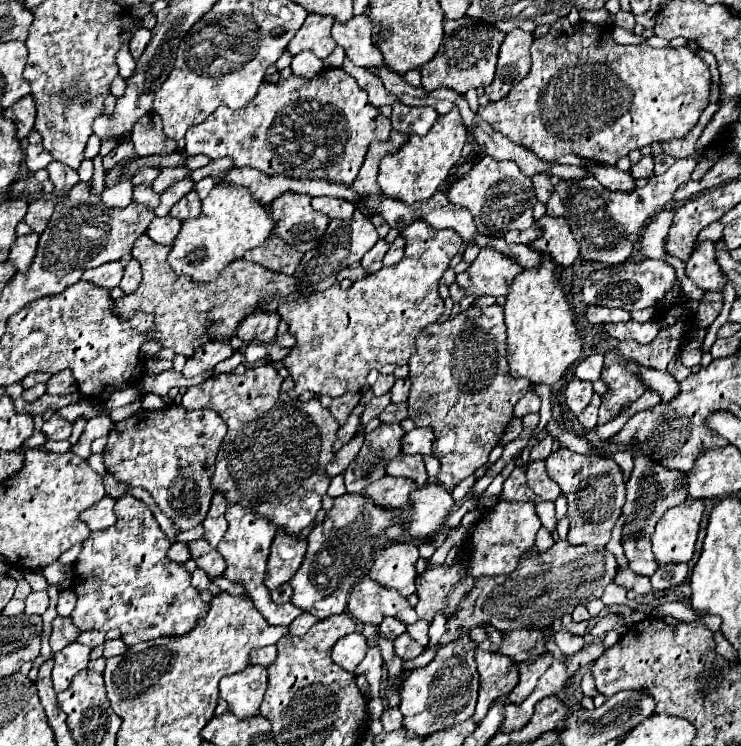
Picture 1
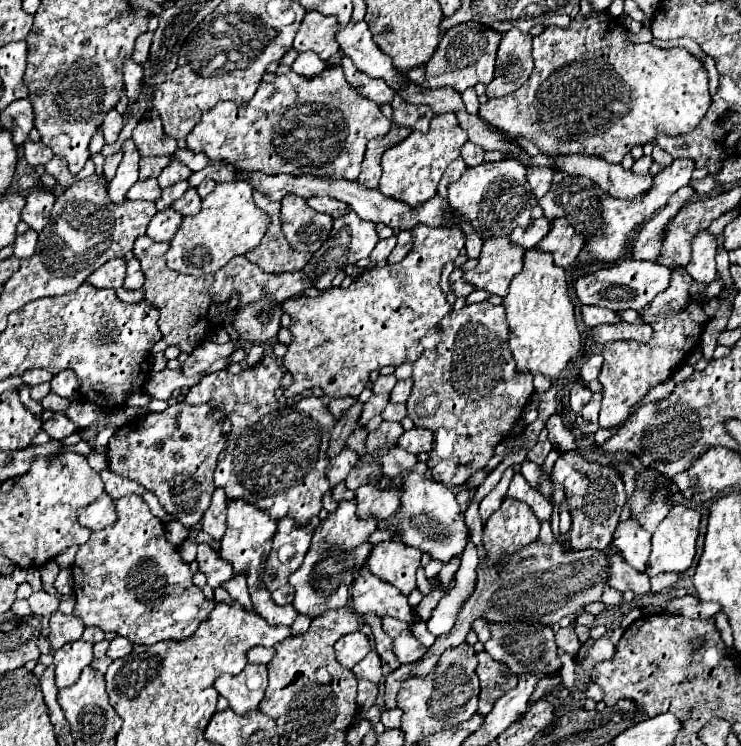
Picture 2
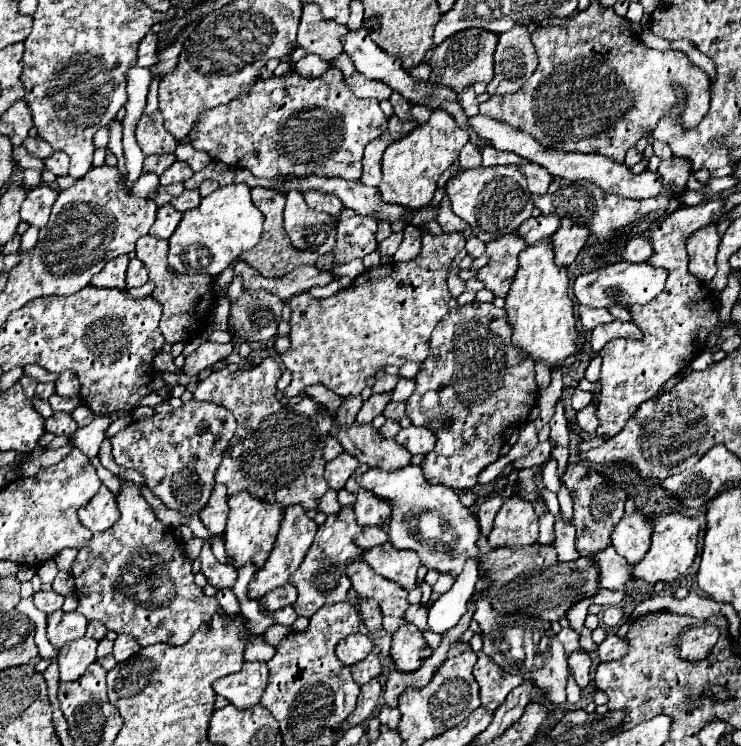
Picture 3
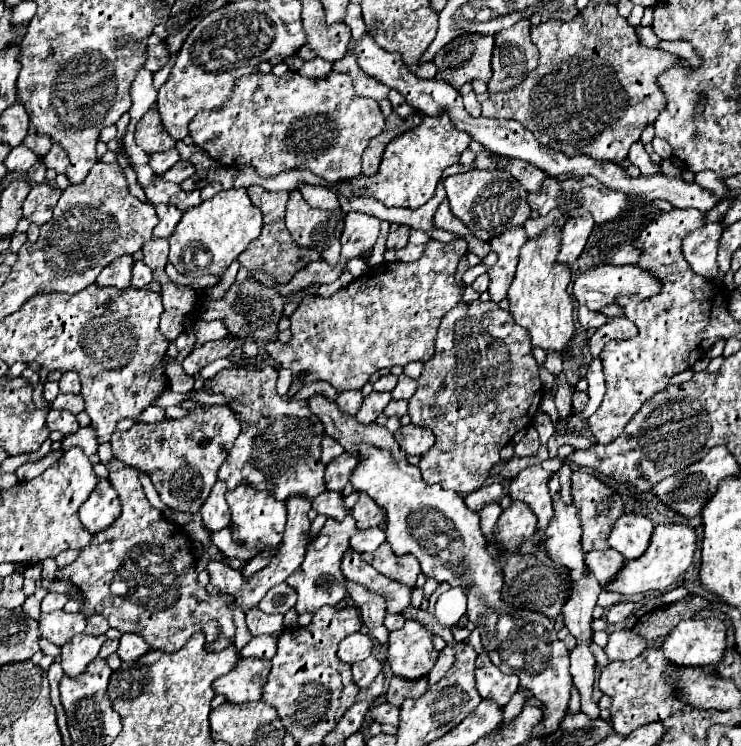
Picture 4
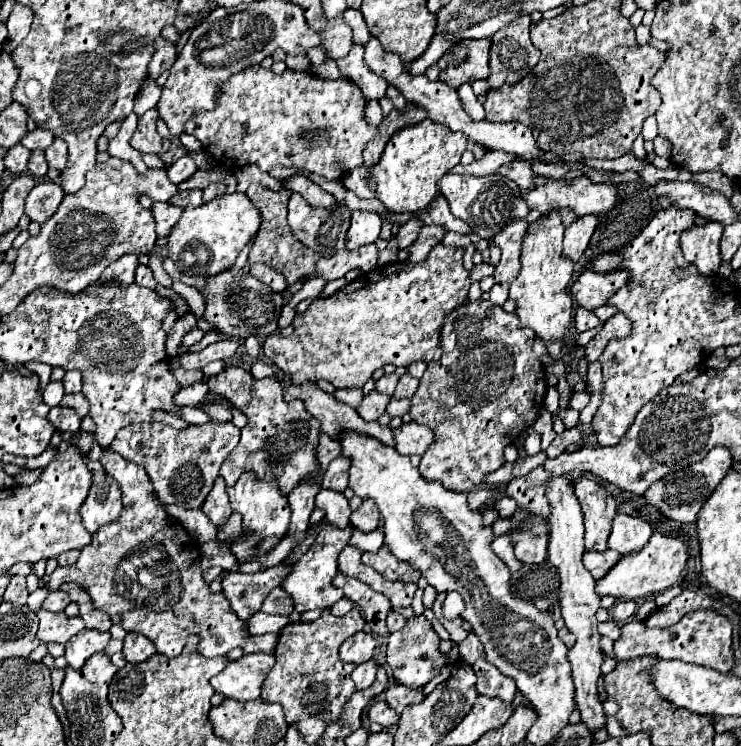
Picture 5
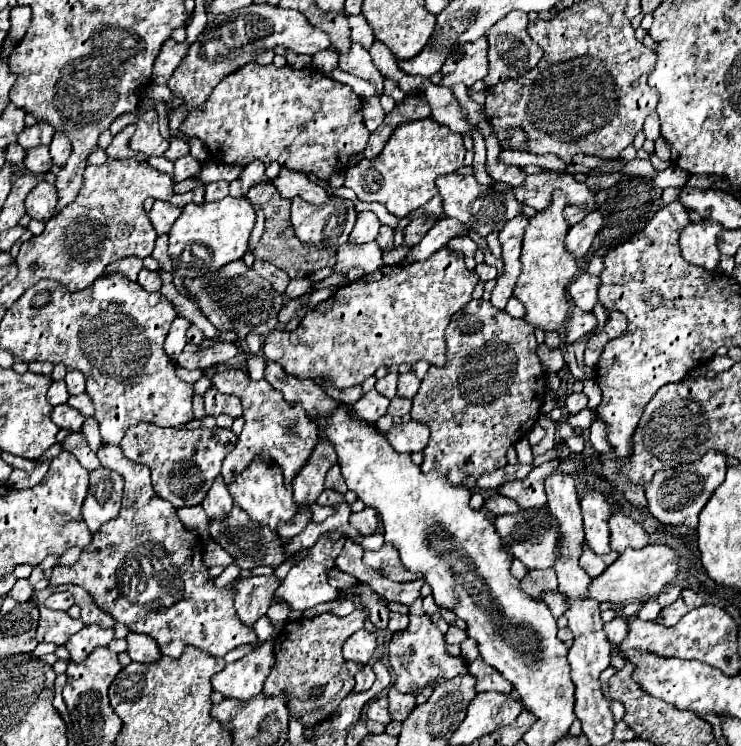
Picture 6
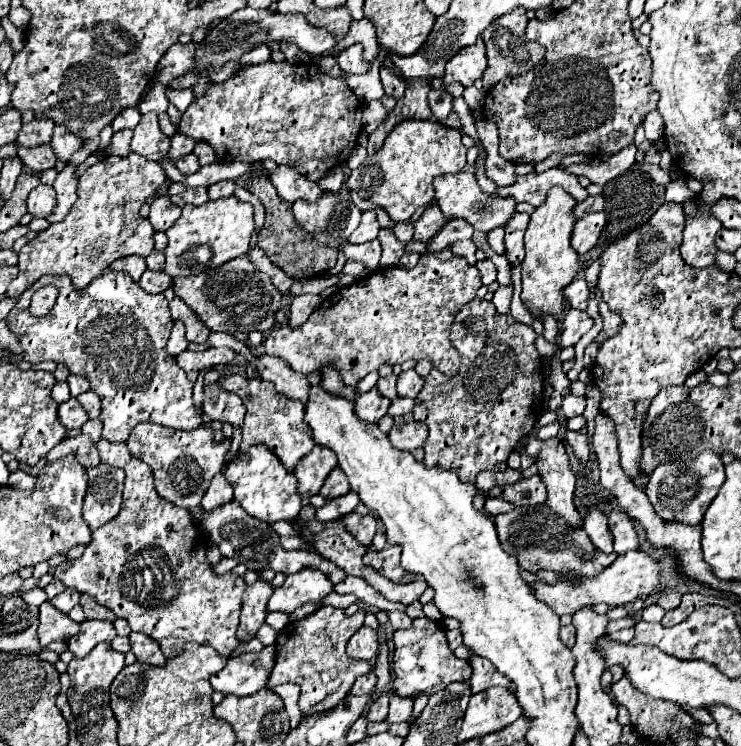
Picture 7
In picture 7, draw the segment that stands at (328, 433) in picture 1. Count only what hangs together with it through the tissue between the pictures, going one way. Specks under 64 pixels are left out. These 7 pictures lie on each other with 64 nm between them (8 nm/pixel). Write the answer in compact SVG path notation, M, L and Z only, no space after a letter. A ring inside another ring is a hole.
M238 374L227 375L221 382L222 388L237 394L244 400L248 412L242 428L240 454L246 454L252 444L266 444L286 466L288 472L294 470L296 462L314 448L314 440L304 422L304 404L298 400L288 400L284 394L276 392L274 384L260 378L246 378Z

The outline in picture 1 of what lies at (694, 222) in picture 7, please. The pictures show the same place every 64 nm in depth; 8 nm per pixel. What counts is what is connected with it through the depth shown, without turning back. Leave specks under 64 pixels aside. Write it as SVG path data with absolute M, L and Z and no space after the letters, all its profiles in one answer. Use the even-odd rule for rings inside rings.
M698 242L692 258L686 262L686 276L708 292L722 292L724 274L716 262L714 252L714 242Z

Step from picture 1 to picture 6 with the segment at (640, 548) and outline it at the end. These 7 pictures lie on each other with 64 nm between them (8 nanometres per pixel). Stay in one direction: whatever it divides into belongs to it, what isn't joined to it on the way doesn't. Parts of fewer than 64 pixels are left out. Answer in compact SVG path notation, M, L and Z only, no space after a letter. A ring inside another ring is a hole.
M626 514L610 516L610 544L612 550L624 552L626 548L644 548L650 542L650 536L642 528L642 524L634 522Z

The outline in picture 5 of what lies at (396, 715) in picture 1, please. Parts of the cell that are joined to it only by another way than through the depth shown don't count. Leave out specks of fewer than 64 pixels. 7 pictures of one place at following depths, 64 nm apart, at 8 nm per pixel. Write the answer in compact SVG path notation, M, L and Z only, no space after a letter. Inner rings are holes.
M382 698L376 700L376 702L370 706L370 710L368 710L368 718L370 718L370 722L378 722L378 724L382 724L382 726L398 724L398 716L396 716L396 712L394 712Z

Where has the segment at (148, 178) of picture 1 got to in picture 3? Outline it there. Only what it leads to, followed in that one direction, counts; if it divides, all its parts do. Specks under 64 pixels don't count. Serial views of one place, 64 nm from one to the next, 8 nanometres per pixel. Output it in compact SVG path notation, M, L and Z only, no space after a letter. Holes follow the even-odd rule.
M162 154L162 156L148 156L146 160L144 160L144 170L146 172L154 172L154 174L162 174L172 162L176 160L176 156L174 154Z

